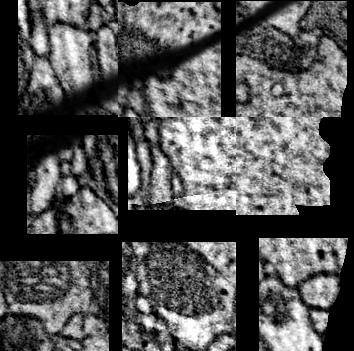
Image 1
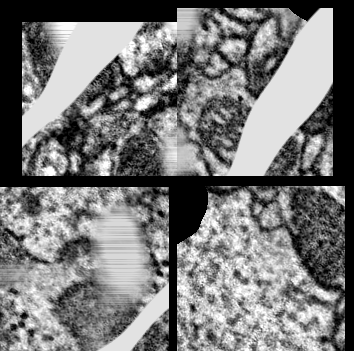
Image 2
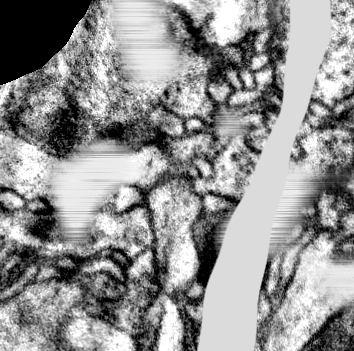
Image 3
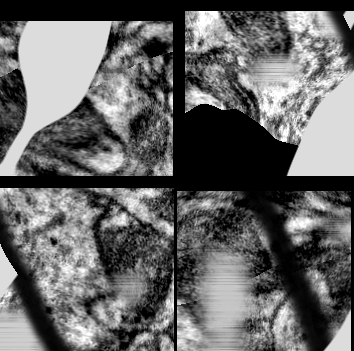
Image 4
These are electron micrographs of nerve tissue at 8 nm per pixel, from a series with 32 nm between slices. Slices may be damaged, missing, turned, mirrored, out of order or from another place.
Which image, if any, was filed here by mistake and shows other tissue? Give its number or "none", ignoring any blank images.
3

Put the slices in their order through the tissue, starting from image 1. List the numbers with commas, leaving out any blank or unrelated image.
1, 2, 4

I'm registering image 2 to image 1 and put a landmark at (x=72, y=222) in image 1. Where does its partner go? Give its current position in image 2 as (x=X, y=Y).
(x=156, y=54)

